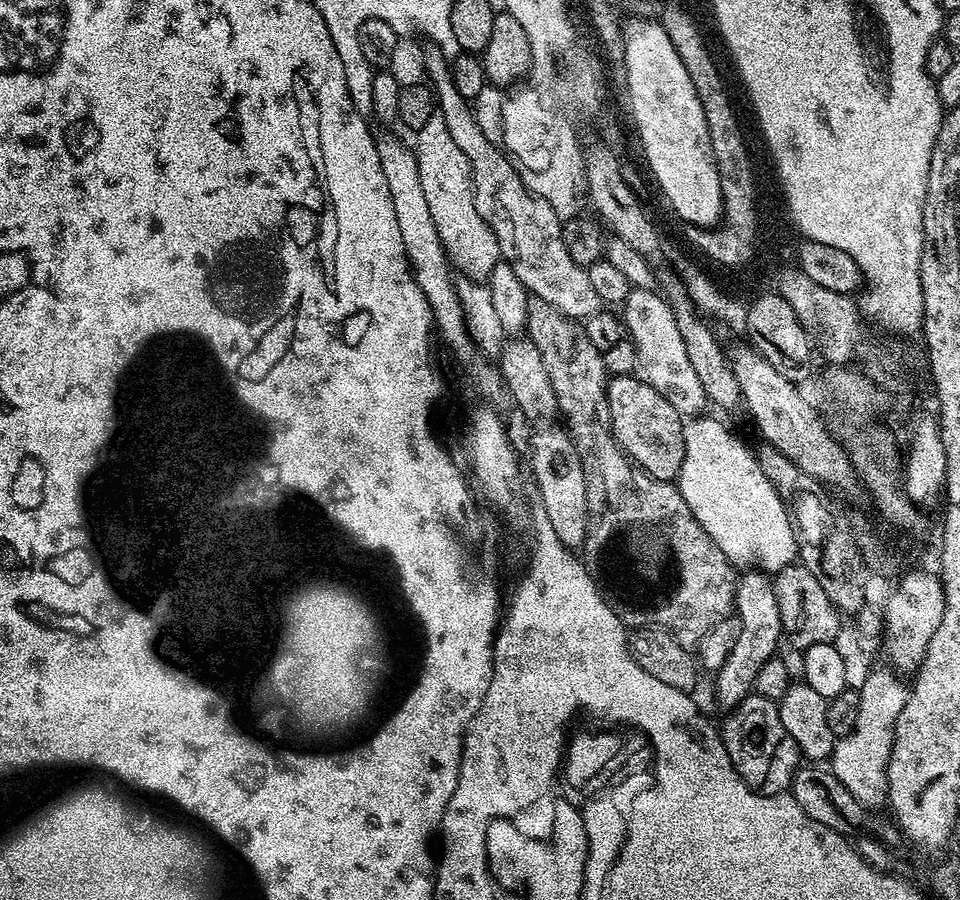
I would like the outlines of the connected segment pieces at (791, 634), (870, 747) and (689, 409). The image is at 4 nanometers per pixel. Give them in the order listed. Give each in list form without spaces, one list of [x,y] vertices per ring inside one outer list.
[[[802,562],[787,564],[781,572],[775,573],[774,583],[778,598],[778,614],[782,636],[797,650],[819,644],[831,644],[842,627],[841,613],[836,611],[826,590],[818,583],[818,578]]]
[[[888,666],[872,669],[865,684],[858,690],[860,701],[856,704],[856,725],[852,733],[841,735],[832,747],[830,771],[865,806],[883,805],[888,798],[888,763],[894,746],[894,730],[910,691],[909,685],[903,684],[895,675],[900,677]]]
[[[632,288],[628,299],[622,305],[622,323],[636,348],[639,360],[638,368],[643,379],[648,381],[674,410],[678,410],[685,418],[696,418],[701,415],[710,401],[706,390],[702,390],[702,381],[694,366],[690,366],[690,357],[686,354],[686,342],[682,342],[682,334],[678,334],[678,322],[674,322],[672,307],[659,291]]]

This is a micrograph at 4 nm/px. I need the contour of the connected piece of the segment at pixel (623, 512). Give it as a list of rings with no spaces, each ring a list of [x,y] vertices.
[[[533,299],[528,310],[526,335],[528,339],[533,340],[538,346],[538,354],[542,354],[542,366],[546,366],[546,374],[550,374],[550,386],[554,386],[554,390],[556,391],[556,406],[559,415],[562,414],[568,419],[566,428],[573,442],[576,443],[578,458],[582,462],[583,478],[586,481],[587,504],[587,530],[583,551],[585,553],[588,552],[588,556],[586,555],[588,570],[596,577],[596,582],[600,586],[600,592],[604,596],[604,601],[611,606],[618,619],[632,630],[638,628],[662,628],[673,634],[681,634],[680,632],[701,634],[707,631],[708,628],[720,625],[723,619],[733,615],[736,607],[737,569],[734,567],[732,561],[726,558],[726,554],[722,554],[722,550],[718,550],[714,538],[710,538],[710,534],[706,534],[706,530],[700,525],[698,518],[694,518],[690,506],[686,506],[686,498],[684,497],[683,491],[671,480],[656,480],[654,477],[648,475],[648,473],[643,472],[641,468],[632,463],[620,448],[620,444],[613,438],[608,400],[610,373],[604,365],[603,355],[590,343],[590,338],[586,338],[586,330],[584,329],[583,323],[578,320],[573,320],[571,316],[562,314],[558,310],[554,310],[548,304],[543,304],[541,300]]]

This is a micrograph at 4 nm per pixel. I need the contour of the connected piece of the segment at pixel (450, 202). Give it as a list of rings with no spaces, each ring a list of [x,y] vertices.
[[[438,114],[432,115],[430,122],[415,133],[414,139],[418,175],[422,178],[426,206],[430,206],[430,218],[434,218],[436,238],[443,255],[457,269],[460,267],[467,279],[487,281],[490,270],[501,263],[502,257],[494,230],[490,230],[482,214],[478,214],[478,206],[474,206],[472,171],[466,154],[458,150],[454,138],[450,138],[450,130],[446,130],[446,122]]]

